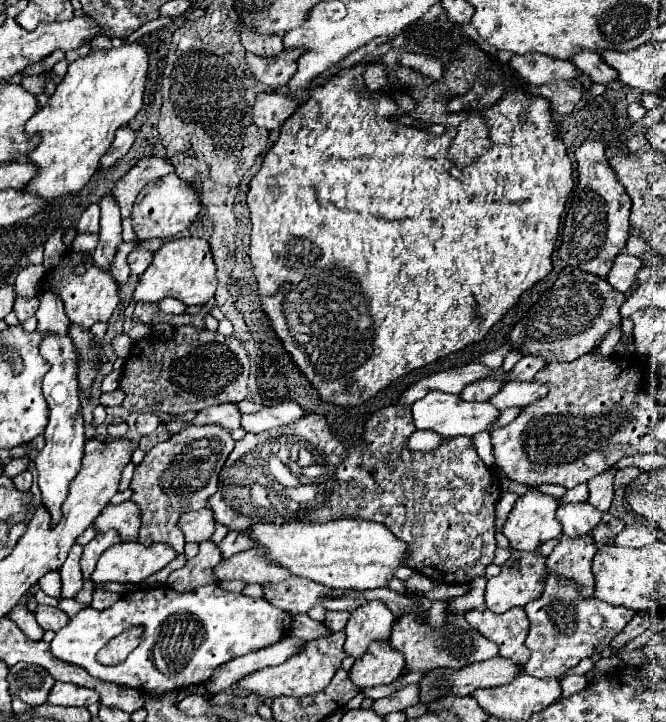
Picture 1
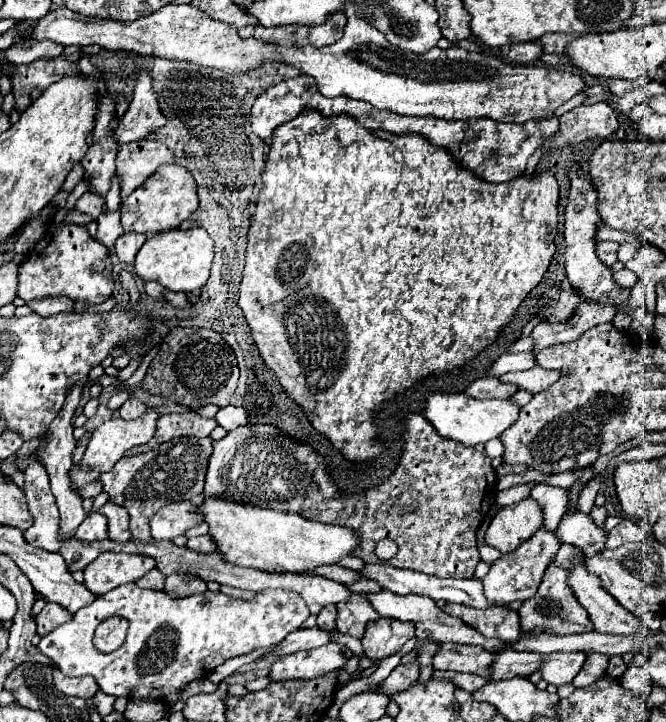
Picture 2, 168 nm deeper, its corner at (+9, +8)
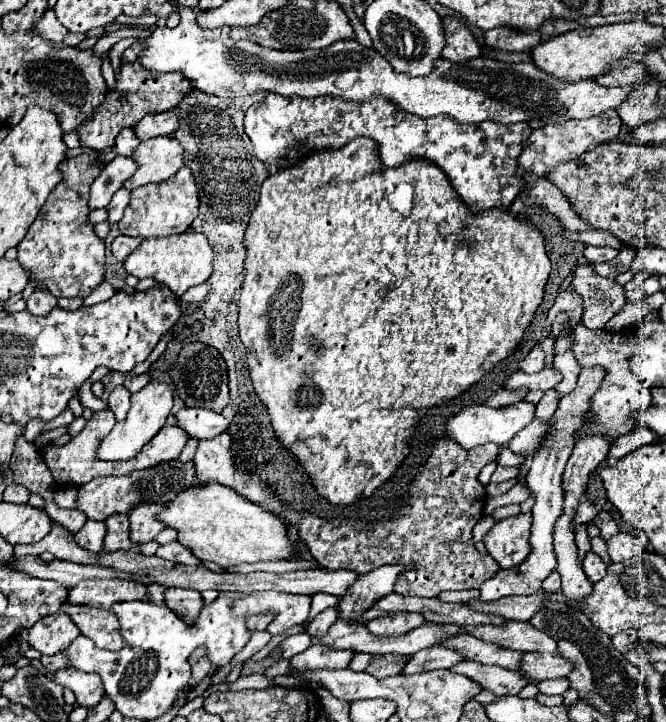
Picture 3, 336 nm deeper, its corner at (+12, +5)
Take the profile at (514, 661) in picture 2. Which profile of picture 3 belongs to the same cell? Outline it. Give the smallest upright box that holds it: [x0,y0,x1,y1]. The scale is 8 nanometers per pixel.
[520,652,572,682]

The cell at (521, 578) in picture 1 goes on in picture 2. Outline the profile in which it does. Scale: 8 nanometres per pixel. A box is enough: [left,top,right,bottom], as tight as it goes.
[483,525,561,605]

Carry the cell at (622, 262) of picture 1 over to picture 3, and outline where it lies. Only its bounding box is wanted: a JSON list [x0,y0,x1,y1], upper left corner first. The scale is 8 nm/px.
[584,246,618,264]

